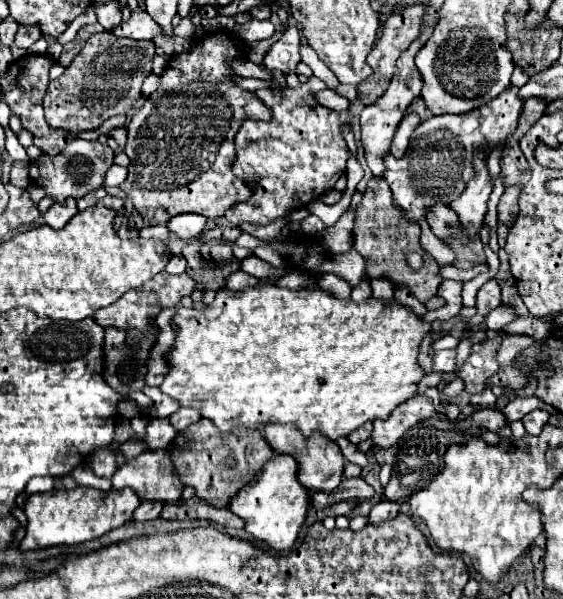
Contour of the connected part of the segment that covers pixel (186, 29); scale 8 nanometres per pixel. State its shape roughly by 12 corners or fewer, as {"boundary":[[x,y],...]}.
{"boundary":[[184,17],[174,28],[174,34],[192,38],[196,26]]}

